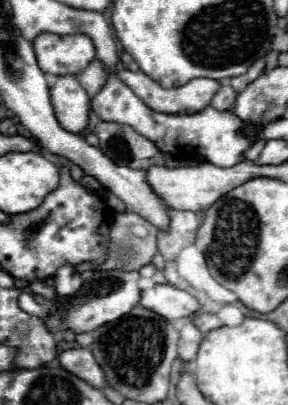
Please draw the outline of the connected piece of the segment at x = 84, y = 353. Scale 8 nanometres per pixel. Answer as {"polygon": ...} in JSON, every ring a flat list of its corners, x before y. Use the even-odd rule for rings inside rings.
{"polygon":[[83,347,67,349,59,355,59,363,61,363,63,369,67,369,69,373,77,375,79,379,87,381,93,387,101,389,105,385,103,369,99,367,99,363,95,361,95,357,89,349,83,349]]}

